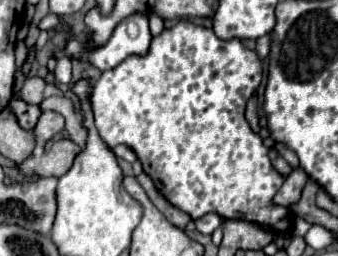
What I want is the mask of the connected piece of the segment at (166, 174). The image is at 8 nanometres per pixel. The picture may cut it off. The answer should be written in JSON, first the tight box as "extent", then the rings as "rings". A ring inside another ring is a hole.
{"extent":[89,21,293,237],"rings":[[[179,21],[175,27],[163,29],[161,35],[153,37],[145,55],[129,55],[117,67],[103,71],[89,101],[101,139],[111,149],[117,143],[131,147],[163,197],[193,221],[207,213],[217,213],[223,219],[253,221],[265,231],[287,237],[293,231],[291,211],[289,207],[271,203],[285,177],[271,165],[267,159],[269,149],[245,119],[245,103],[259,87],[261,77],[263,67],[259,55],[243,47],[239,39],[221,41],[213,29]]]}

